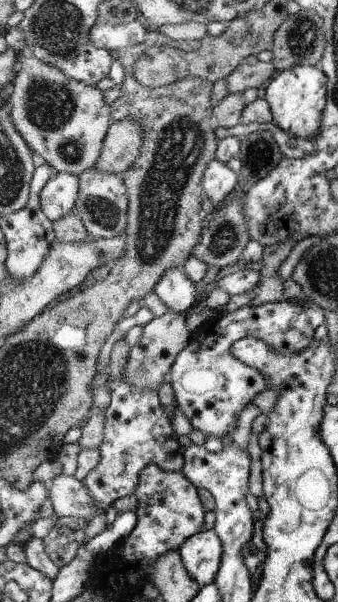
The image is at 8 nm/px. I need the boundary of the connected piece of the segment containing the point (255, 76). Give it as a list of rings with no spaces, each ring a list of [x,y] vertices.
[[[272,60],[252,65],[242,62],[228,78],[228,93],[243,93],[246,89],[260,89],[276,74]]]

